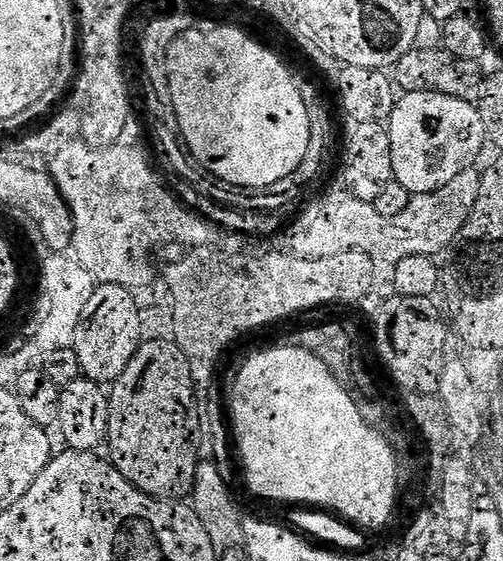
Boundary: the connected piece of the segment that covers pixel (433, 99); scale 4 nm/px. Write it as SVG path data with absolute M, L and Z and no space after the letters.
M409 91L401 94L396 100L396 108L386 121L386 137L390 141L390 157L392 158L392 178L408 190L409 196L430 193L434 189L442 189L458 173L473 166L480 155L480 150L486 147L486 136L479 106L467 103L458 97L446 97L442 93L429 91Z

